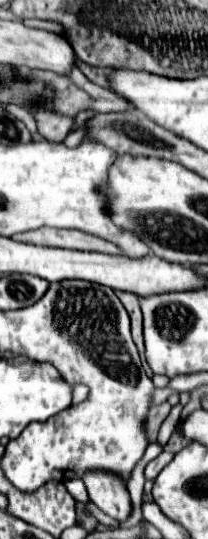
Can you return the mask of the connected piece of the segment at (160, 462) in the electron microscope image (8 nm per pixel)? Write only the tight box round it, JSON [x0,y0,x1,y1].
[146,452,174,480]

